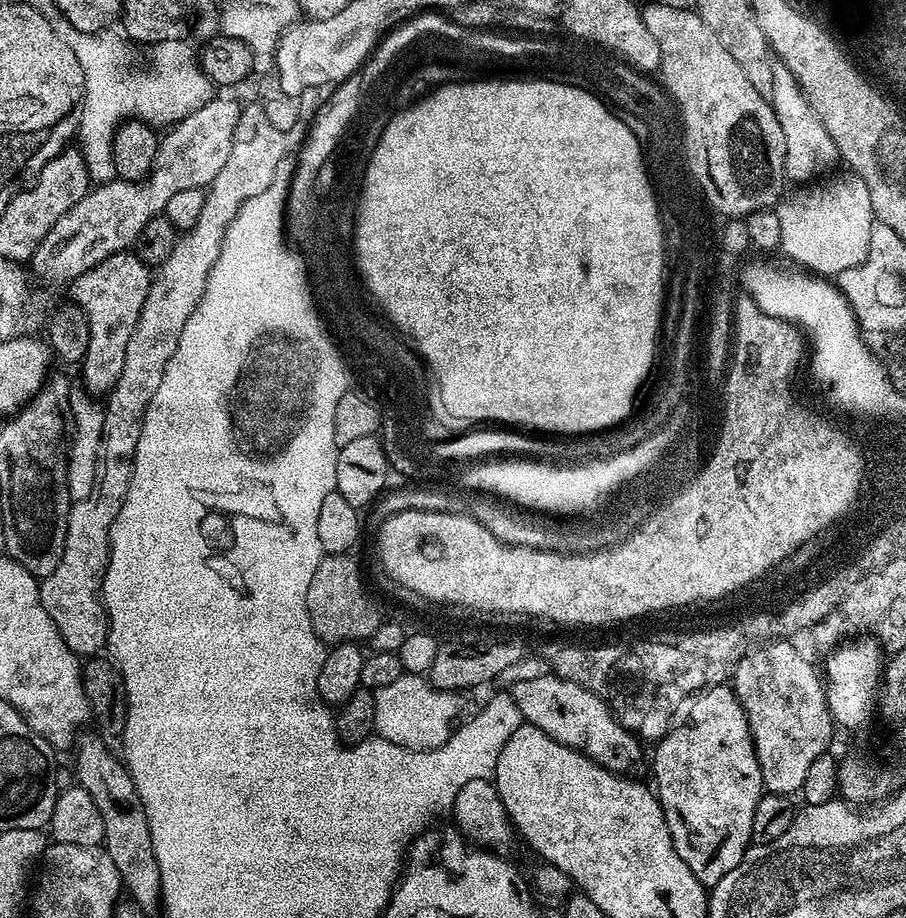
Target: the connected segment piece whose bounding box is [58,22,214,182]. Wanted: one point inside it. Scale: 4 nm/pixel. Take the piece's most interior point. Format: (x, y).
(175, 85)

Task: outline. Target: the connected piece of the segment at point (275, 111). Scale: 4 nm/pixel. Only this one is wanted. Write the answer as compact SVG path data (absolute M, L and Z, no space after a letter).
M277 82L262 85L260 97L243 105L230 158L226 158L226 166L222 166L218 178L208 185L204 194L206 203L198 222L177 239L170 258L159 264L152 276L142 314L138 314L138 326L134 326L134 334L130 334L130 342L126 342L122 374L118 374L118 382L107 397L108 412L106 408L102 416L98 467L92 492L73 503L66 522L66 546L62 558L51 574L39 581L40 601L46 614L50 614L66 646L81 658L103 653L108 642L108 613L104 610L102 581L110 568L110 530L118 518L118 510L122 510L130 486L146 410L154 394L158 394L162 374L178 346L178 338L182 338L182 330L206 290L210 270L214 270L214 262L218 262L230 222L234 222L241 206L255 201L255 196L260 198L267 193L278 162L305 143L306 136L300 132L300 124L309 123L300 120L297 95Z

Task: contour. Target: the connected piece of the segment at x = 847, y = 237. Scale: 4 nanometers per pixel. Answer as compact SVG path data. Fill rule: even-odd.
M849 178L849 180L827 180L828 179L825 179L823 182L812 182L807 186L797 187L800 189L798 189L793 196L785 195L774 208L778 222L780 223L780 248L782 249L782 252L785 252L790 259L797 260L797 262L800 263L797 265L803 266L805 269L811 270L816 274L830 274L828 272L831 272L831 274L837 274L850 269L856 270L860 267L861 262L863 262L868 253L870 234L872 233L872 225L874 223L872 207L870 206L870 192L866 190L866 186L860 180L855 178Z

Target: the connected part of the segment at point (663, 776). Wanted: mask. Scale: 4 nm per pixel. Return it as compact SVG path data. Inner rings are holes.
M727 683L719 684L716 687L707 687L693 695L691 702L692 705L688 708L688 720L682 721L677 728L673 727L669 730L655 745L656 753L652 756L652 772L656 775L654 791L664 811L666 826L670 830L674 842L674 850L678 850L678 856L682 858L682 862L686 862L686 866L690 866L694 878L700 880L700 883L705 886L711 886L717 884L726 874L730 874L730 870L734 870L734 866L738 866L738 862L742 862L742 858L748 853L749 847L753 843L754 810L758 806L761 796L765 795L766 789L762 770L758 766L756 747L752 741L752 731L748 726L748 716L742 710L736 693L732 691L731 687Z

